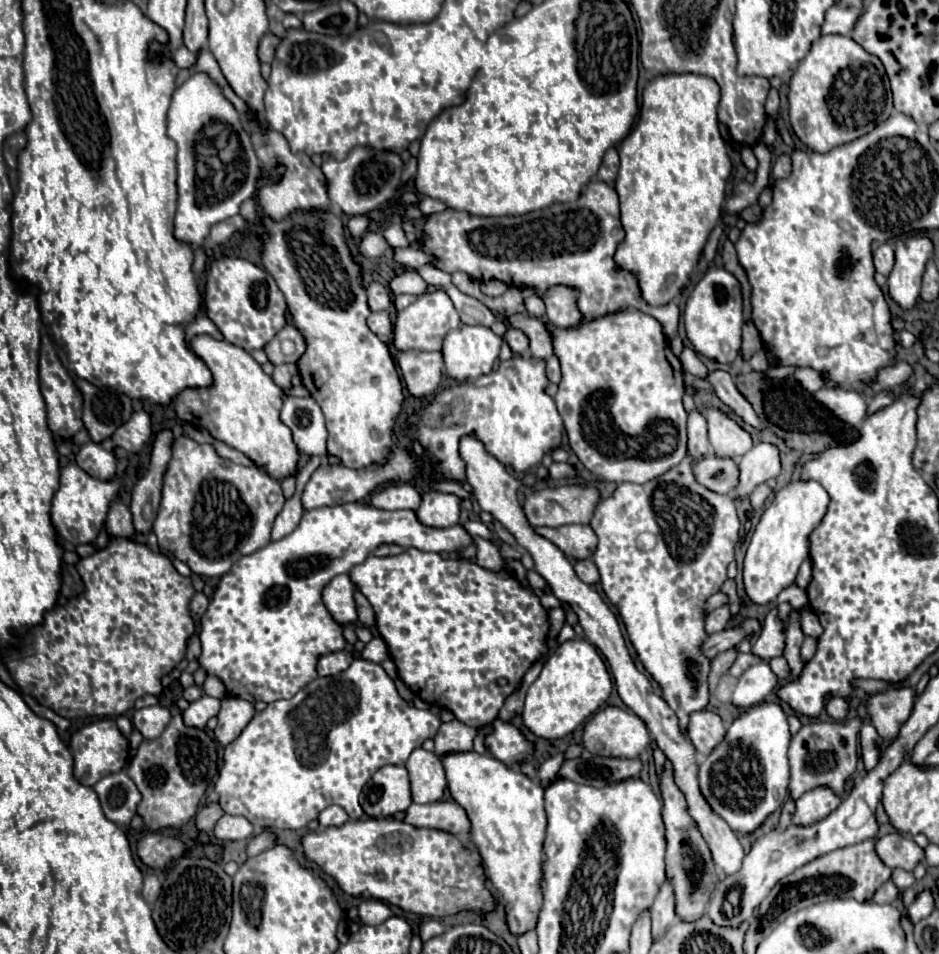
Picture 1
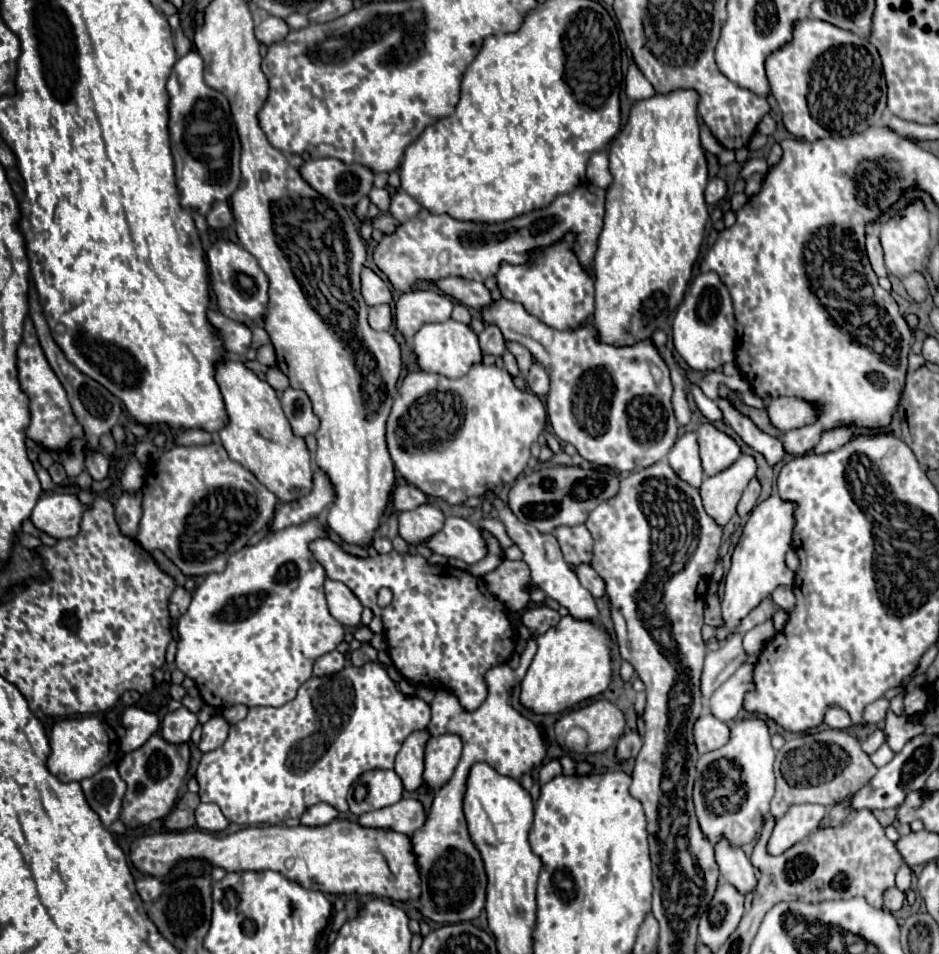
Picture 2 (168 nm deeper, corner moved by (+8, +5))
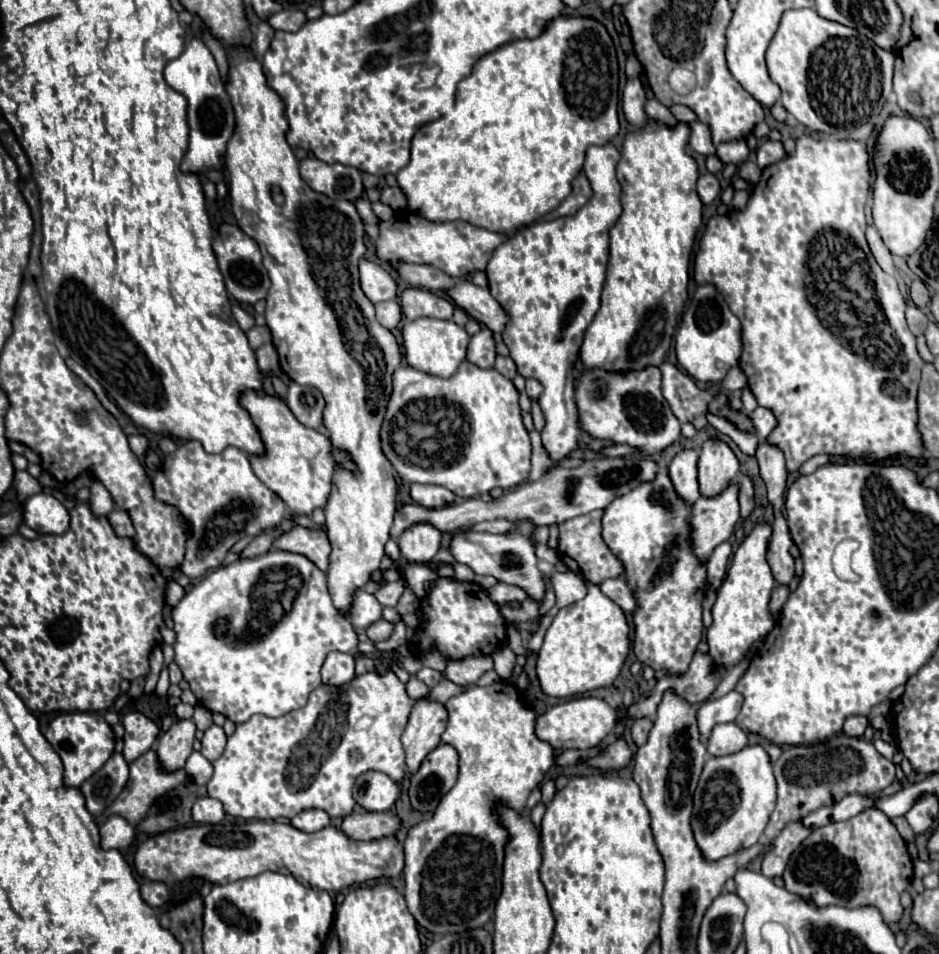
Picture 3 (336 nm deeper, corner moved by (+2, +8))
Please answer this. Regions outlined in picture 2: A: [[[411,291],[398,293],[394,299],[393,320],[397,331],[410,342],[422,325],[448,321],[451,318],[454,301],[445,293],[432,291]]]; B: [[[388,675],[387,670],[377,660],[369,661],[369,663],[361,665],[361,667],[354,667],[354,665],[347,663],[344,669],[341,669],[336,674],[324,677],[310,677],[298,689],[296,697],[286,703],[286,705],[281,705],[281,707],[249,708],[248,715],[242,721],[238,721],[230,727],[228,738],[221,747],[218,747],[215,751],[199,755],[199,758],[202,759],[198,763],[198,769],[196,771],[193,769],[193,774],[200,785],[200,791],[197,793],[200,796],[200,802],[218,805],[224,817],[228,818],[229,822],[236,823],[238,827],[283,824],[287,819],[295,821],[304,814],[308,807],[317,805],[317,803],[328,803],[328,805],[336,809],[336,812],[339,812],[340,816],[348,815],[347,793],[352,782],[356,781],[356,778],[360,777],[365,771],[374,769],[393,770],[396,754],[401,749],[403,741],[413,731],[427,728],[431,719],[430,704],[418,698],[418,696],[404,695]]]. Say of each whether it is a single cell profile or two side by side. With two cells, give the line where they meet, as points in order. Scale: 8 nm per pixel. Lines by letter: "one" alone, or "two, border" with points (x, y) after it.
A: one
B: one

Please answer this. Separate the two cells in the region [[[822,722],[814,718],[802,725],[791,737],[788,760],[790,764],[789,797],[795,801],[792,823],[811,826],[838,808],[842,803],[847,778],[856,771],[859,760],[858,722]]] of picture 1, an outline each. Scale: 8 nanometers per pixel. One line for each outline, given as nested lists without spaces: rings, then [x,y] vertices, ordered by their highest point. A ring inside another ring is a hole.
[[[814,718],[802,725],[798,733],[791,737],[788,760],[790,764],[789,797],[796,801],[804,792],[818,786],[829,786],[838,796],[843,795],[847,778],[856,771],[859,760],[858,722],[822,722]]]
[[[818,786],[807,790],[795,801],[795,811],[792,823],[800,826],[811,826],[838,808],[842,803],[842,796],[838,796],[829,786]]]

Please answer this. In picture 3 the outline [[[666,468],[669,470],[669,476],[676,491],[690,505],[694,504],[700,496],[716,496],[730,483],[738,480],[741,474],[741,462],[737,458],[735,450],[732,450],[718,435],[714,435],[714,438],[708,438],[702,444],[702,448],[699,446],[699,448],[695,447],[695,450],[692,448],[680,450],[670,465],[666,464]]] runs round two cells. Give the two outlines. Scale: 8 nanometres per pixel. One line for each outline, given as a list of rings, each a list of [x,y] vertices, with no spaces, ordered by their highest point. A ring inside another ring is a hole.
[[[718,435],[699,446],[698,482],[702,496],[716,496],[741,474],[741,462]]]
[[[695,447],[695,450],[686,448],[686,450],[680,450],[674,456],[674,460],[670,462],[670,465],[666,464],[676,491],[690,505],[702,496],[698,482],[698,458],[698,448]]]

